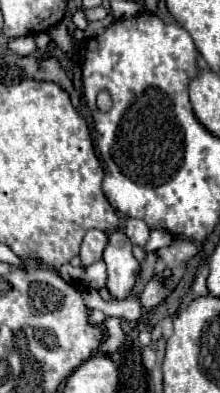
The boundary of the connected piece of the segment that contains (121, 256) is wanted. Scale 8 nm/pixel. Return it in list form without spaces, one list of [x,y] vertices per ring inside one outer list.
[[[113,231],[109,235],[109,245],[103,253],[107,265],[107,289],[113,299],[123,301],[129,297],[135,277],[139,273],[139,263],[131,253],[131,241],[125,233]]]

